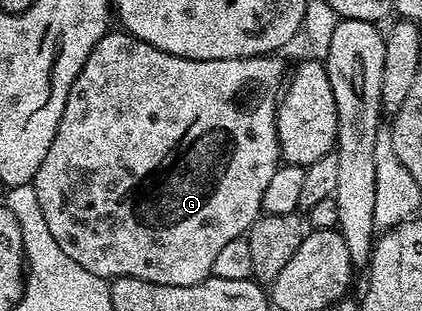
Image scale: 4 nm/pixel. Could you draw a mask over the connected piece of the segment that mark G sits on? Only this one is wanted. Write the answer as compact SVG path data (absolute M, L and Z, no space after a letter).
M109 30L98 46L90 50L86 66L82 66L78 78L74 78L70 86L54 142L50 142L50 150L46 150L46 158L42 158L42 166L38 166L34 181L38 206L42 206L42 218L46 218L50 234L54 234L54 242L58 242L62 251L70 254L78 266L90 270L95 276L133 276L163 286L192 286L212 276L214 258L218 258L222 246L244 236L262 215L262 193L274 170L278 170L282 163L280 139L276 133L276 110L286 84L286 72L284 76L284 64L280 58L269 54L229 60L191 60L158 50L123 30Z

